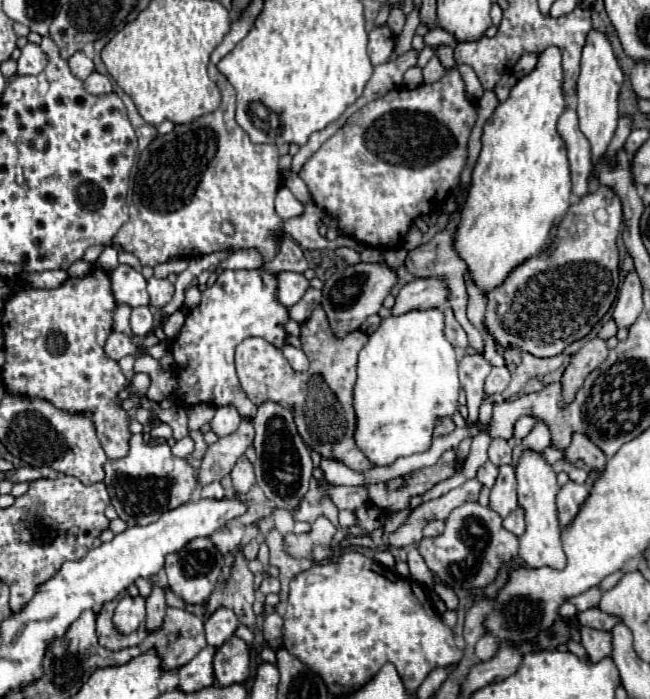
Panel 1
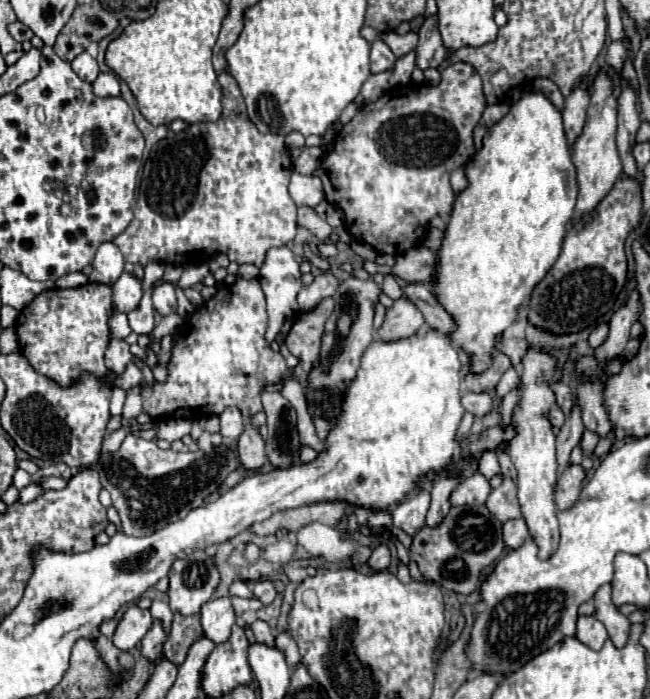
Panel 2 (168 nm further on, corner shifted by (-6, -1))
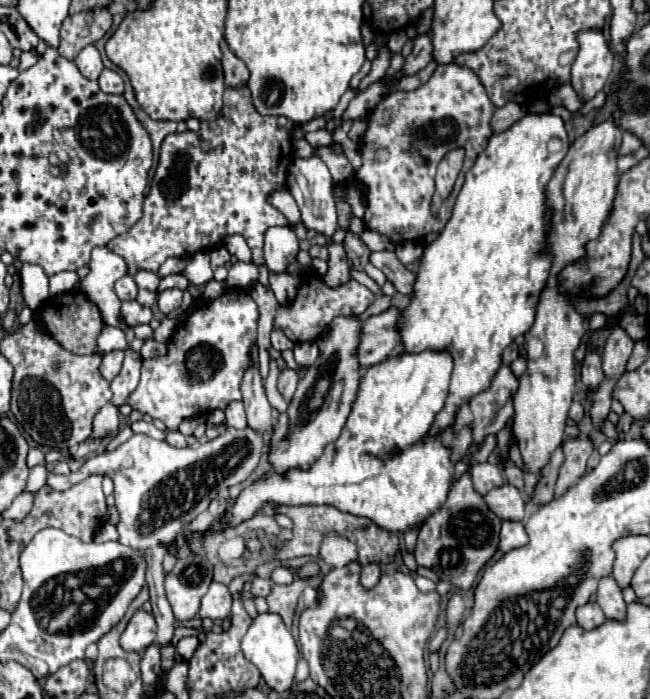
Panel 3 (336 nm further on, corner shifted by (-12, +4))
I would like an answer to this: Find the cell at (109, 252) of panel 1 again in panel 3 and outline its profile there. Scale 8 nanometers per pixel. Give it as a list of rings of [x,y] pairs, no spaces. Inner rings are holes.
[[[96,247],[90,259],[90,273],[80,281],[80,287],[88,295],[88,299],[92,299],[100,307],[106,325],[118,329],[126,329],[128,325],[122,319],[120,313],[122,301],[118,299],[114,285],[126,273],[128,273],[126,261],[120,255],[116,255],[108,247]]]

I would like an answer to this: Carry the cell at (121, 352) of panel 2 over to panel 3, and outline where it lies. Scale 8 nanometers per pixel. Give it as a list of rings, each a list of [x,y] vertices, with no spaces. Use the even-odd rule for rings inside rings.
[[[110,351],[106,355],[102,355],[102,365],[100,365],[100,371],[102,375],[112,381],[120,369],[122,369],[122,361],[124,361],[124,351]]]

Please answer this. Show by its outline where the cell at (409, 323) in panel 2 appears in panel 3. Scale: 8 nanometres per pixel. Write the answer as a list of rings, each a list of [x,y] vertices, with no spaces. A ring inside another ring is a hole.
[[[390,307],[384,313],[364,321],[360,347],[358,347],[360,369],[384,361],[402,343],[400,331],[396,327],[400,317],[402,317],[402,309]]]

